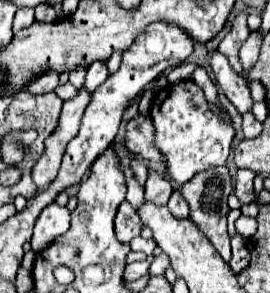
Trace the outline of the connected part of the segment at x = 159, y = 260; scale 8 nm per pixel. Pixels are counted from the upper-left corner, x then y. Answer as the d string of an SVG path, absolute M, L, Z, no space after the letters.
M161 253L153 259L153 263L149 267L149 275L165 275L167 269L169 269L169 257L165 253Z

